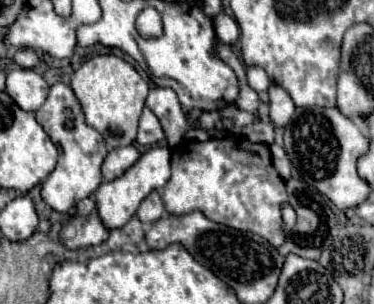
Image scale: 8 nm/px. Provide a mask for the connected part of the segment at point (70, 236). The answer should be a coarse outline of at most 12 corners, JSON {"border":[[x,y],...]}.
{"border":[[97,213],[73,217],[61,229],[69,249],[101,245],[109,229]]}

